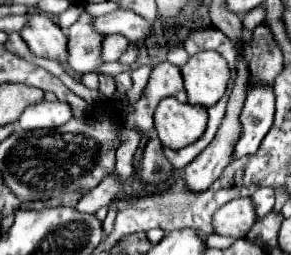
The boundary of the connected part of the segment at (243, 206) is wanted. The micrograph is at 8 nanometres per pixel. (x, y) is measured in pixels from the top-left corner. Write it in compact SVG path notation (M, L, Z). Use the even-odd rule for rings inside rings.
M233 199L213 215L213 233L223 237L245 237L255 223L255 209L251 199Z

